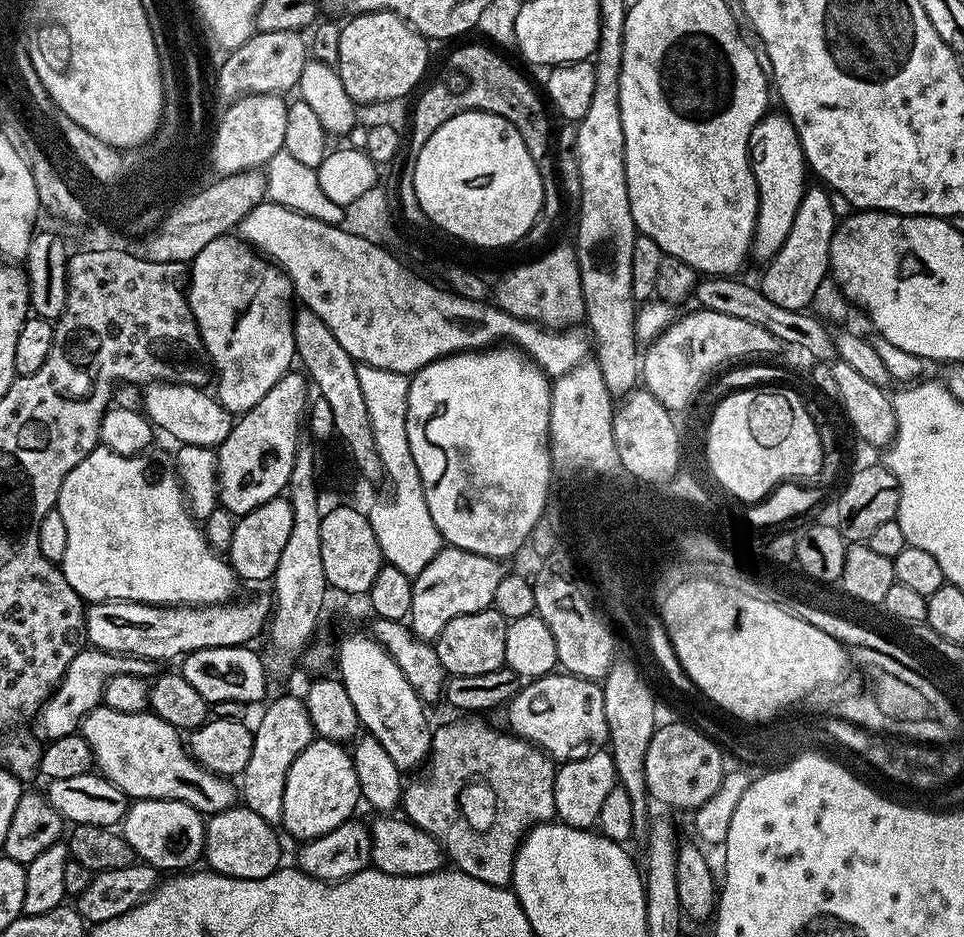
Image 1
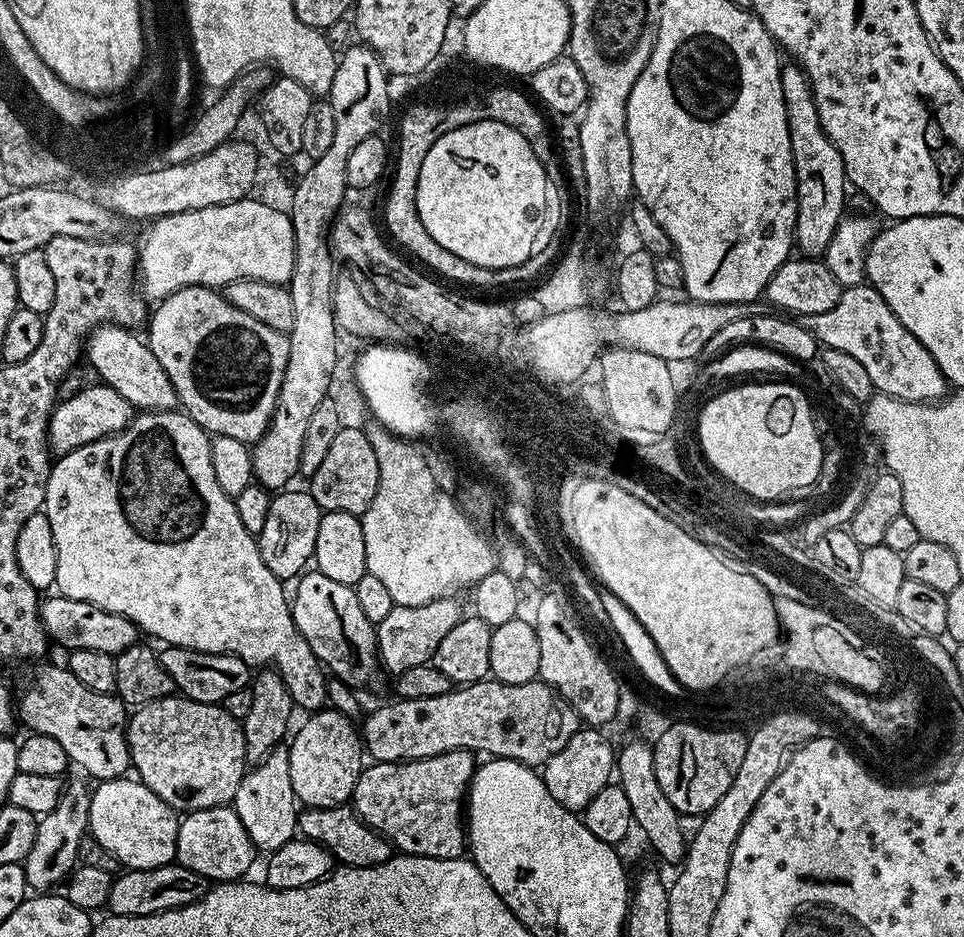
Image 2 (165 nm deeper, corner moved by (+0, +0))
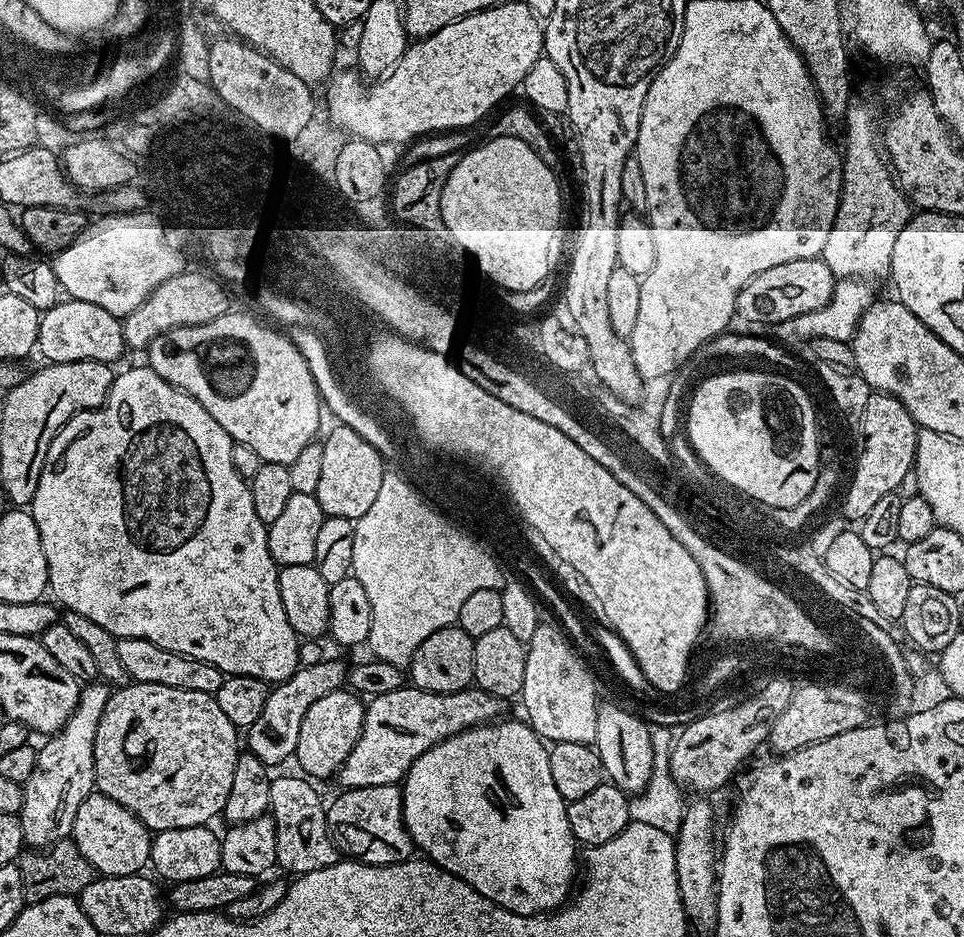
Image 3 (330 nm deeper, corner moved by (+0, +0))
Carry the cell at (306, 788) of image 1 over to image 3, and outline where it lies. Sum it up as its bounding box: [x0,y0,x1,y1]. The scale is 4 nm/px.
[295,690,366,777]

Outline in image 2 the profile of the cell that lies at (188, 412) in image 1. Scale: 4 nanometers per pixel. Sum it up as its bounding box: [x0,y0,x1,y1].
[86,324,178,412]

